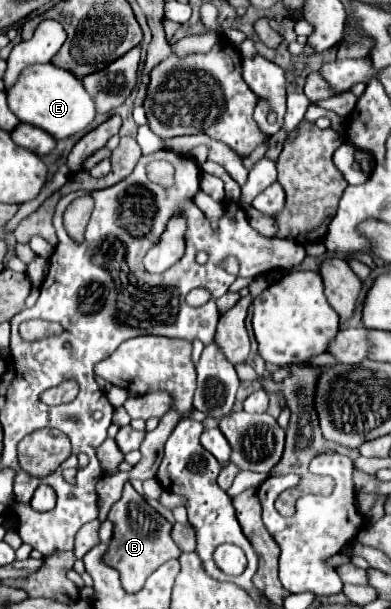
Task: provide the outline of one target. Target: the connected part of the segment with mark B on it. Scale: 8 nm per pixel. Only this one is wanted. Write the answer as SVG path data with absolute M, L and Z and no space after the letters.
M126 482L122 490L122 498L110 508L108 520L114 524L114 534L108 544L108 550L104 554L104 562L120 572L120 580L126 592L138 592L146 578L164 562L178 558L182 550L174 544L170 532L172 522L168 522L164 516L160 516L146 500L140 496L130 482Z

